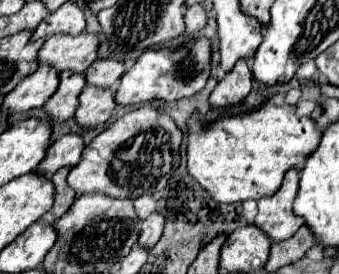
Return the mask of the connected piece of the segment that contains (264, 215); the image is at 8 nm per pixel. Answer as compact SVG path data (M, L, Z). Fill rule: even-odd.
M293 169L285 175L277 197L263 197L259 201L259 213L255 217L255 227L259 227L271 241L285 241L297 233L301 221L293 217L293 199L299 187L299 171Z

